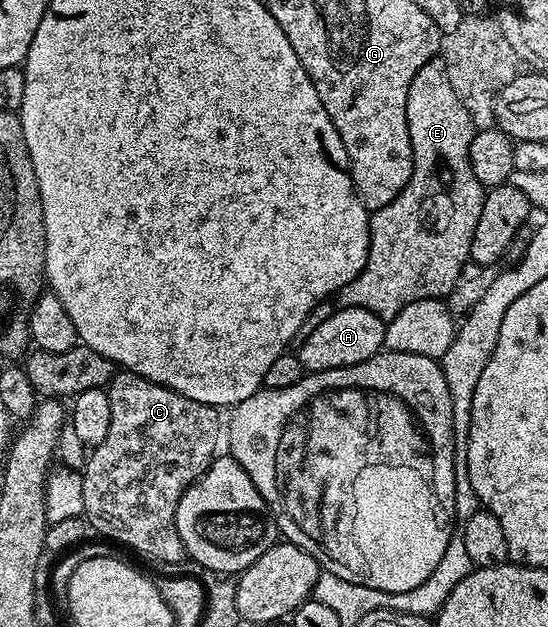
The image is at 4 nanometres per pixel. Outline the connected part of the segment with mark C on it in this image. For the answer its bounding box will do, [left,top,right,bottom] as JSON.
[81,370,223,564]

